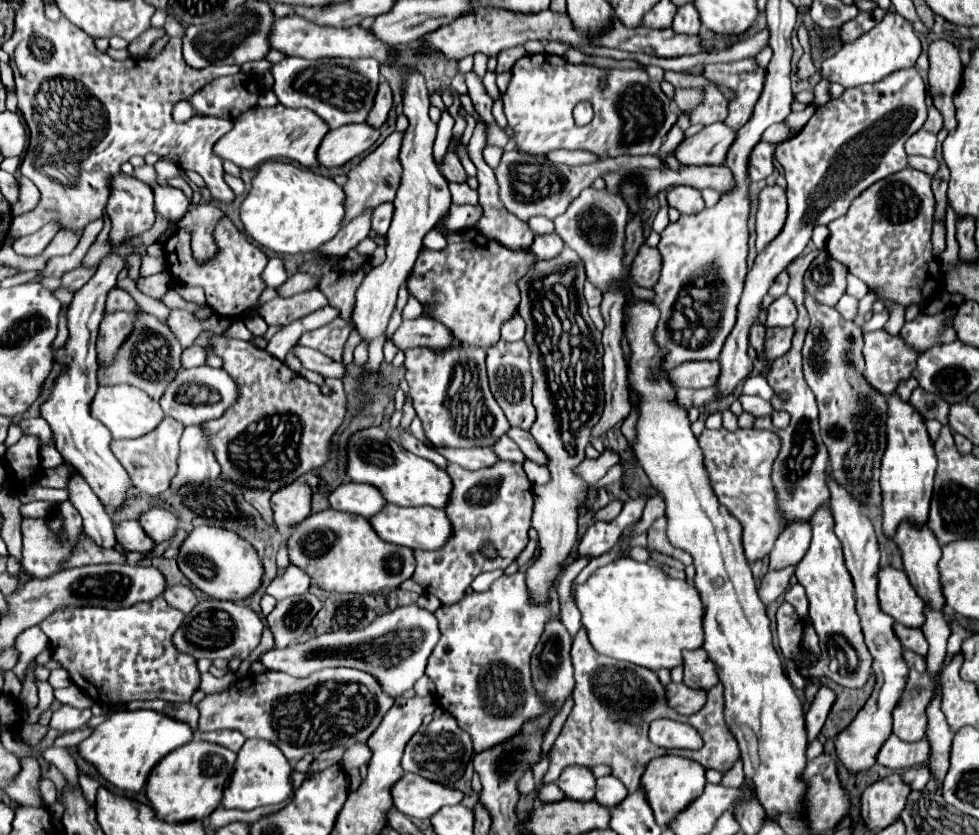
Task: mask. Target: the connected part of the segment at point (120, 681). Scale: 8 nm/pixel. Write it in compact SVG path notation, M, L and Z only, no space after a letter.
M162 596L154 598L154 602L140 602L130 608L118 608L118 610L104 610L104 608L64 608L60 612L54 612L40 624L42 632L50 638L50 646L54 648L54 660L60 662L68 674L72 676L72 682L90 698L96 698L94 702L106 702L106 704L128 704L132 700L152 700L162 698L168 702L190 702L192 692L198 688L200 674L196 670L196 660L188 654L182 654L172 644L172 632L180 626L184 614L172 606L168 606Z

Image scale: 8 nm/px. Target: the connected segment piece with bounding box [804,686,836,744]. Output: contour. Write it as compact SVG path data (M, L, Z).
M822 686L820 692L816 694L816 700L812 702L810 710L804 716L806 732L808 732L808 744L820 734L820 728L824 726L824 720L826 720L830 708L832 708L832 700L834 698L836 698L836 694L830 688L826 688L826 686Z

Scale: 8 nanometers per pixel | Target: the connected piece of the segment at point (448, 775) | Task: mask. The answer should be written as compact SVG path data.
M436 710L432 722L422 724L420 730L406 744L406 750L402 756L402 768L404 772L420 774L422 778L438 784L456 784L462 778L470 758L472 758L470 736L456 724L456 720L448 712Z

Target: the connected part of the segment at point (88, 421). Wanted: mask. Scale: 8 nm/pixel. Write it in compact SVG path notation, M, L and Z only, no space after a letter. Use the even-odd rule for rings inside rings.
M110 252L104 256L94 272L94 276L74 294L70 306L68 306L68 352L72 352L72 364L58 376L52 396L42 404L42 418L48 420L56 444L60 448L62 458L72 464L76 470L82 472L94 494L100 498L100 502L106 506L106 510L116 512L124 506L124 502L134 494L132 480L128 472L124 472L122 464L112 456L108 444L112 440L108 428L92 418L88 412L92 396L96 394L98 382L96 382L96 336L98 326L104 316L104 296L108 294L108 288L116 286L116 276L124 268L124 260L120 254Z

